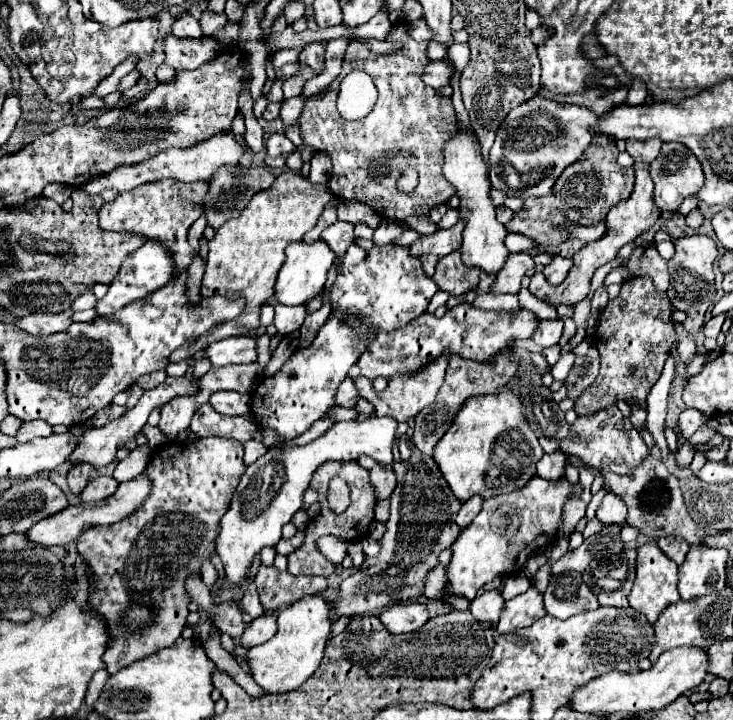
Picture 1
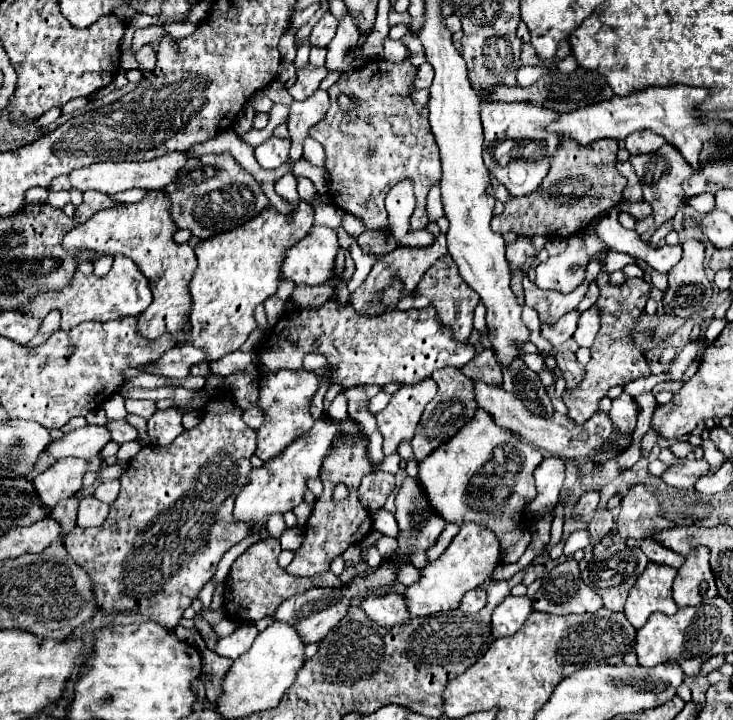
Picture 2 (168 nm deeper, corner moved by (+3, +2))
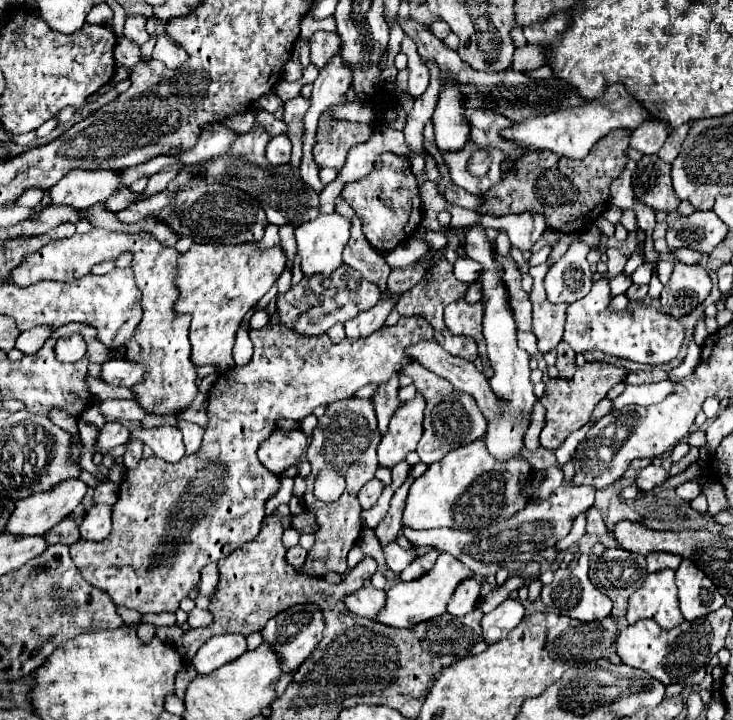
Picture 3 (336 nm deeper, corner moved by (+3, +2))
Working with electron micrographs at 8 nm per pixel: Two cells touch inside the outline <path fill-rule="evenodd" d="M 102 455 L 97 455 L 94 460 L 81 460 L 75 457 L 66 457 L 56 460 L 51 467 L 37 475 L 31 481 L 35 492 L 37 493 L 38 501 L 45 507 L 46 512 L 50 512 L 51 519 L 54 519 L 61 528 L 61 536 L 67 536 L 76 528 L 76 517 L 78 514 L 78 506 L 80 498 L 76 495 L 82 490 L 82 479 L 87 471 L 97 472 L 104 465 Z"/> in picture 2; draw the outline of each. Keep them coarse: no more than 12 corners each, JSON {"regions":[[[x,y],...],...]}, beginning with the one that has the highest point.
{"regions":[[[66,457],[31,481],[38,501],[52,512],[82,490],[87,471],[104,465]],[[80,498],[61,500],[50,512],[67,536],[76,528]]]}

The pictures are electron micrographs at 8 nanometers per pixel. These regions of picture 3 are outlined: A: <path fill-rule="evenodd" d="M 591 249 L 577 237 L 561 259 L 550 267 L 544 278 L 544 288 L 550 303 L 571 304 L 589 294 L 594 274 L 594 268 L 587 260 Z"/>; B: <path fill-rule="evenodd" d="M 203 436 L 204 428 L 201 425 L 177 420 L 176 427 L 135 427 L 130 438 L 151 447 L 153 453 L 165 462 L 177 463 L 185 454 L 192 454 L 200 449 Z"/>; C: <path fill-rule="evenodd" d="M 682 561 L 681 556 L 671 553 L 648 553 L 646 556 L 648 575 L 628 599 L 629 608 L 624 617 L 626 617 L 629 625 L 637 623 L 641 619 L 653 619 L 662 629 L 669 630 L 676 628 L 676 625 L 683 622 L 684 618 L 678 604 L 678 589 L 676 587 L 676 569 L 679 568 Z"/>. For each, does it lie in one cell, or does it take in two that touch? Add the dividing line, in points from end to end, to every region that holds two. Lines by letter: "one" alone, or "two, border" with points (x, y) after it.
A: one
B: two, border (176, 427), (180, 430), (186, 453)
C: two, border (675, 570), (667, 567), (648, 573)

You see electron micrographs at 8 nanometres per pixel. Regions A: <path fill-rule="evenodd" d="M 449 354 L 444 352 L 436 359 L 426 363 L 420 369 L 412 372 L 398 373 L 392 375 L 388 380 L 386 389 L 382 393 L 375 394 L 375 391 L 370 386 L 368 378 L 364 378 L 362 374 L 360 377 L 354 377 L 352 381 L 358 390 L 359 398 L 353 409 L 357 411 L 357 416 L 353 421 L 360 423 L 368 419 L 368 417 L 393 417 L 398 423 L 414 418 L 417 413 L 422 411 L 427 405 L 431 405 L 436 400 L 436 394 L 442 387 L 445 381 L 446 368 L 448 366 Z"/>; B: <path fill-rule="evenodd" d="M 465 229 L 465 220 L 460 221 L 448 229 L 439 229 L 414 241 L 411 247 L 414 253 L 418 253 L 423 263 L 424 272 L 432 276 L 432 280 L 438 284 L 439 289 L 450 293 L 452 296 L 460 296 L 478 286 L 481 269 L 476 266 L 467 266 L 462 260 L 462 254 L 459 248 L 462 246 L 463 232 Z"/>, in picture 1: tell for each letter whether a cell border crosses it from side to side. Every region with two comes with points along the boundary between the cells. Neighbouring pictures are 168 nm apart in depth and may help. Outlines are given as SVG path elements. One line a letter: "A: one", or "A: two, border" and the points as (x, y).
A: two, border (359, 396), (367, 398), (373, 404), (375, 415)
B: two, border (458, 250), (446, 254), (435, 265), (433, 276)

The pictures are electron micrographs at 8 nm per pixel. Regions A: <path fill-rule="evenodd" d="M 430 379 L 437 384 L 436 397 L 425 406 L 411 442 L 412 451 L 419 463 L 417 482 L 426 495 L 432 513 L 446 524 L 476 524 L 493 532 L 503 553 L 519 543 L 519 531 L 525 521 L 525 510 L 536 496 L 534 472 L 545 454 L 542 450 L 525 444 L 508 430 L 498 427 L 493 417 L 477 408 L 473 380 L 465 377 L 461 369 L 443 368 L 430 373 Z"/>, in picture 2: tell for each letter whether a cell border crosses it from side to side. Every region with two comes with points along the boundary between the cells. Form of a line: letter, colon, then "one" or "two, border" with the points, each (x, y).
A: two, border (477, 408), (472, 417), (453, 436), (419, 462)

